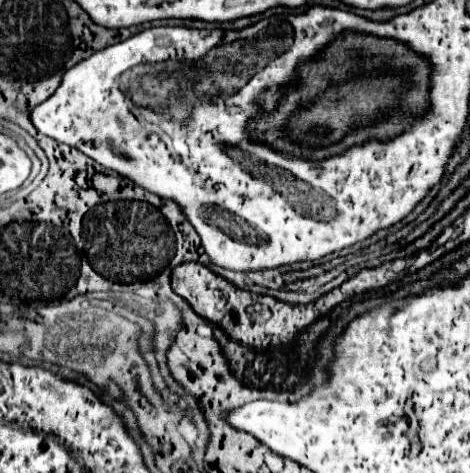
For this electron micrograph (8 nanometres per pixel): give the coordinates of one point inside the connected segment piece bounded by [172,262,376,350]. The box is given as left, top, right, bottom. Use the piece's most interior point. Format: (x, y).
(260, 321)

